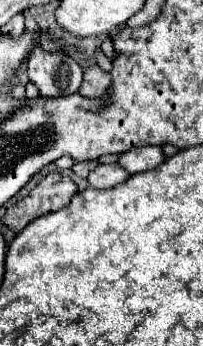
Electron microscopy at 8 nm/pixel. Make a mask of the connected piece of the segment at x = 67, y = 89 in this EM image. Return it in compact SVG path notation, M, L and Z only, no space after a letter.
M34 47L28 57L28 77L44 97L76 93L82 83L82 67L62 51Z

